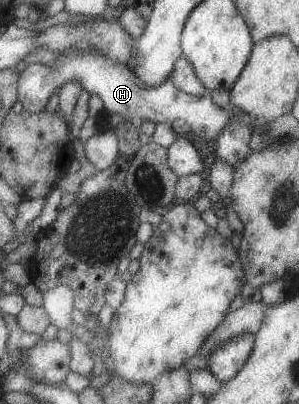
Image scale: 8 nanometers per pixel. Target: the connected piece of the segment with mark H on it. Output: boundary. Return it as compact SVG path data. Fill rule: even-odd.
M62 52L56 63L50 68L43 64L28 64L18 75L16 100L22 109L30 114L44 110L45 104L51 94L65 82L77 80L81 87L89 94L97 94L102 100L103 107L111 116L115 115L122 120L132 122L150 120L154 124L159 122L184 121L189 132L197 137L215 141L224 127L234 117L234 110L219 107L207 94L194 96L175 87L173 82L163 81L161 84L149 87L142 84L139 78L127 66L112 62L98 52ZM71 80L71 81L70 81Z

